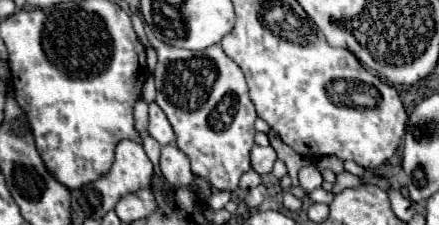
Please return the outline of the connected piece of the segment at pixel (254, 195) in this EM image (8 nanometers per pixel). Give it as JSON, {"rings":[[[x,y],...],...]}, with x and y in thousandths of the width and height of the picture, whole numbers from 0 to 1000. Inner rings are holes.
{"rings":[[[585,822],[581,840],[567,840],[567,858],[563,858],[563,876],[558,876],[558,902],[563,902],[572,929],[585,929],[585,920],[595,911],[599,876],[604,876],[604,849],[608,849],[604,822]]]}

